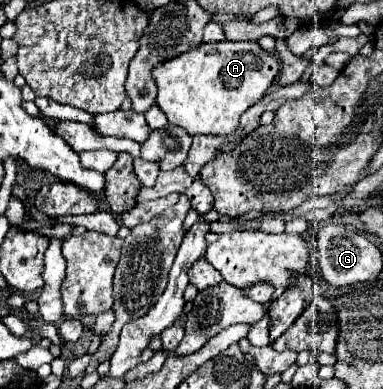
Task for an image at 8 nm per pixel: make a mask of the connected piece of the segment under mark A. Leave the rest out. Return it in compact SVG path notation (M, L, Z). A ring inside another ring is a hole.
M209 42L191 48L171 60L159 62L153 68L153 80L157 84L157 106L165 112L169 124L181 126L187 134L231 134L239 126L241 114L253 106L265 90L271 86L279 72L279 62L273 54L265 52L257 42Z

